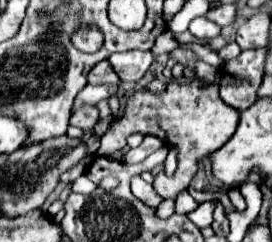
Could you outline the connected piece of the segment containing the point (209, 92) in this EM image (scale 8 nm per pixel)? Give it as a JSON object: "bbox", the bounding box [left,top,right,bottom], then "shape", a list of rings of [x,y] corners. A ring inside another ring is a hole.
{"bbox":[98,78,240,200],"shape":[[[200,78],[186,81],[172,81],[168,84],[168,90],[162,96],[150,94],[146,88],[138,90],[130,100],[122,114],[122,118],[114,120],[114,124],[108,128],[108,132],[100,138],[98,156],[112,156],[114,152],[122,150],[126,146],[126,138],[134,132],[152,134],[160,138],[168,146],[178,148],[178,170],[172,178],[166,178],[164,174],[158,174],[154,178],[154,190],[166,200],[176,198],[176,194],[184,188],[188,188],[192,176],[198,170],[198,160],[202,156],[208,156],[210,152],[218,150],[236,130],[240,122],[240,112],[222,104],[222,98],[218,94],[218,86],[206,84]]]}

